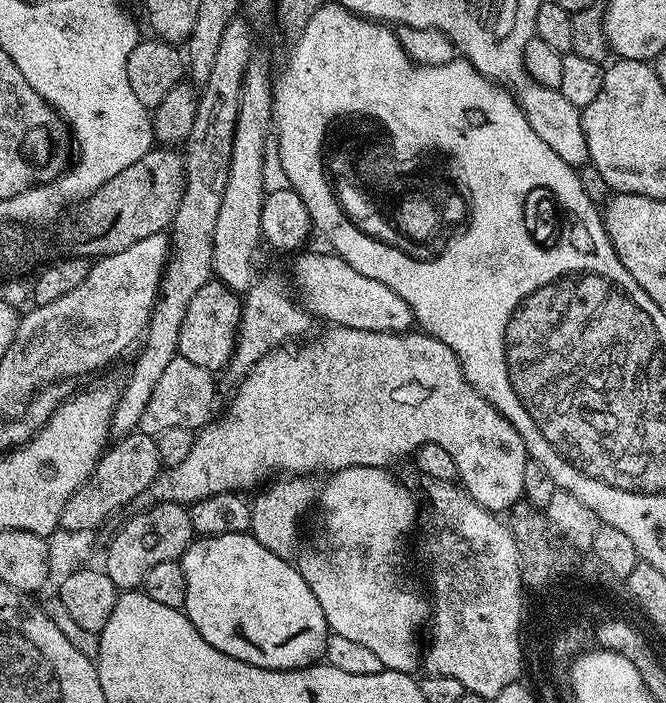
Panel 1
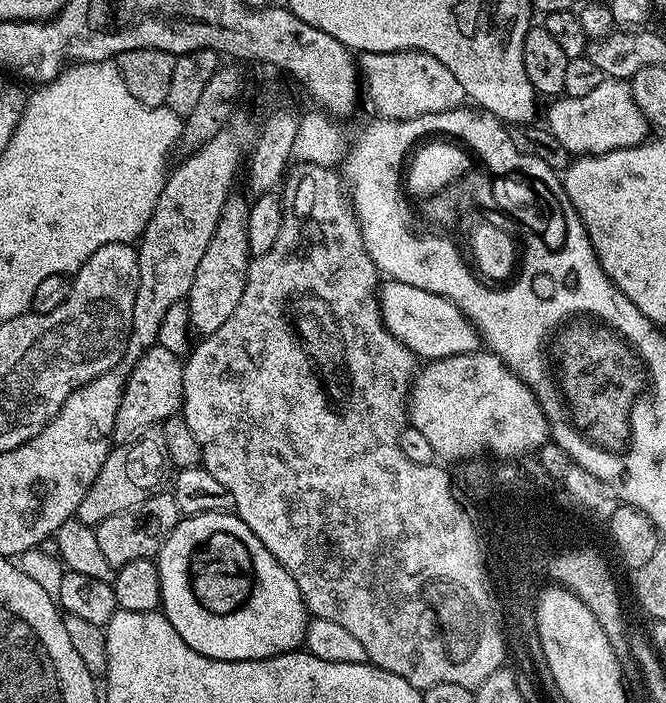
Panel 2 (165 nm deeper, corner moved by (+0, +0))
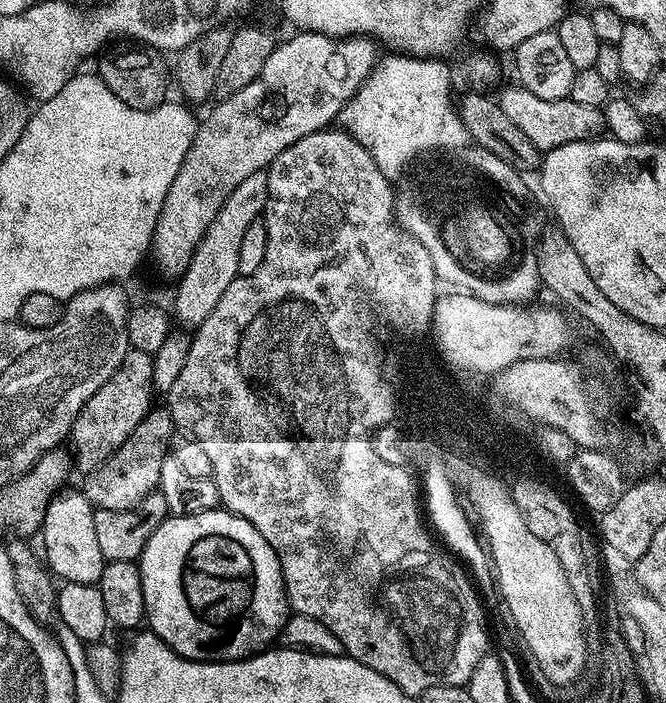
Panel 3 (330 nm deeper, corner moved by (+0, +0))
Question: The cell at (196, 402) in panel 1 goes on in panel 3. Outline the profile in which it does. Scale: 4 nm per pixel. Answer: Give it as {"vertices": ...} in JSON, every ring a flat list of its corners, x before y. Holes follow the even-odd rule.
{"vertices":[[130,350,126,358,114,370,114,374,82,406,82,410,77,414,75,422,72,424,70,441,76,450,74,451,74,464,77,469,81,468,81,473,92,472,106,458,110,458,134,434,134,426,146,418,146,414,153,407,154,389,152,385,152,362,153,357,147,352]]}

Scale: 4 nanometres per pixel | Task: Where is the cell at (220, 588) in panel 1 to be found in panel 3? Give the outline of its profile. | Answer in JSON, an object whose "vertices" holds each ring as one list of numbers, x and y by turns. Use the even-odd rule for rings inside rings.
{"vertices":[[227,510,199,512,189,516,169,515,168,519,162,522,162,526,158,526,158,530,154,530,154,534,150,534,150,542,146,542,146,550,141,554,138,563,142,574,142,594,144,595,144,615,147,627,155,636,162,638,162,642,166,642,166,646,170,646,178,655,185,656,187,660,209,662,243,660,265,651,273,643,271,640,275,636,277,639,284,631,284,623,288,621,290,609,276,551,270,546,270,542,266,542,266,538,262,538,262,534,258,534,258,530,254,530,254,526,246,518,236,516]]}

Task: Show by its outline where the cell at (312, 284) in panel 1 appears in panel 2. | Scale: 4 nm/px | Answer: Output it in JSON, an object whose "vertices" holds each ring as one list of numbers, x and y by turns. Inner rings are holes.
{"vertices":[[388,280,379,285,378,299,380,317,384,319,384,325,390,330,392,337,405,344,421,361,441,360,447,356,470,354,481,347,482,341,476,325,465,316,463,310,455,302,448,300,445,296,439,296,430,290,418,290,418,286,410,286,406,282]]}

